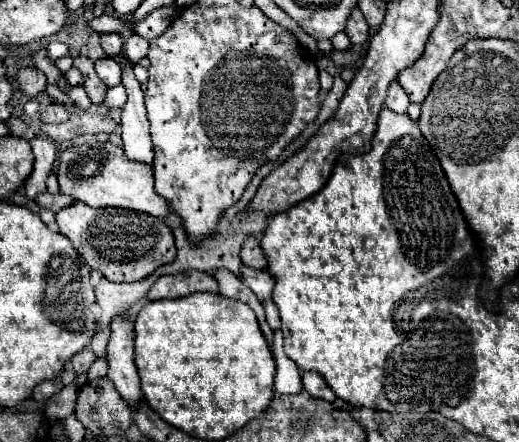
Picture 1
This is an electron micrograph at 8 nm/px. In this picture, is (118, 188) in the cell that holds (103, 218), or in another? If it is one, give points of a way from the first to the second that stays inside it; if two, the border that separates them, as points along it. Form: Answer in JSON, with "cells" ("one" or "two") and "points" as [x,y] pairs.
{"cells":"two","points":[[75,202],[81,201],[95,208],[119,207],[133,209],[134,211],[149,213],[154,217],[165,220]]}

